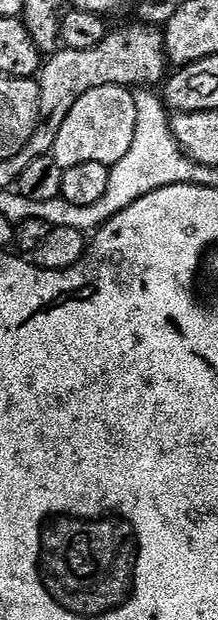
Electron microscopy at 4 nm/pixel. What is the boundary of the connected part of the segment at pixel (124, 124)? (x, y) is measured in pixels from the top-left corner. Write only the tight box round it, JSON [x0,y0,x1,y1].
[53,86,137,170]

